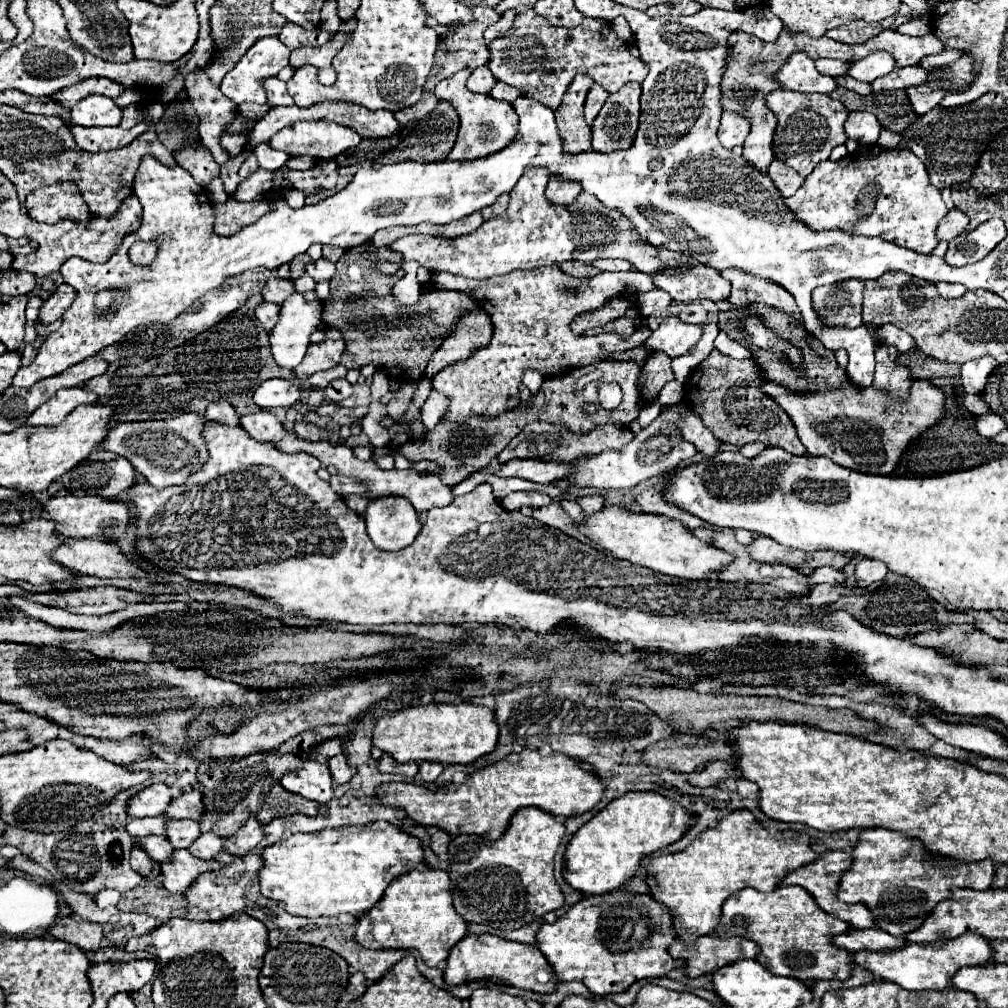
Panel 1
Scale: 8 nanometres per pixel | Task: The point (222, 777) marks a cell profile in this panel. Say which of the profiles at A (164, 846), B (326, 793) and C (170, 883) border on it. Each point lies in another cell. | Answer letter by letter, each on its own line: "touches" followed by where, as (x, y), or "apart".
A: apart
B: touches (294, 771)
C: apart

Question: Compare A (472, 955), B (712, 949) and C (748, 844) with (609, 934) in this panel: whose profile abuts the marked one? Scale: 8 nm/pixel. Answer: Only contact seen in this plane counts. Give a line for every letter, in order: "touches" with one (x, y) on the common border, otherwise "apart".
A: touches (548, 961)
B: touches (675, 957)
C: touches (669, 910)

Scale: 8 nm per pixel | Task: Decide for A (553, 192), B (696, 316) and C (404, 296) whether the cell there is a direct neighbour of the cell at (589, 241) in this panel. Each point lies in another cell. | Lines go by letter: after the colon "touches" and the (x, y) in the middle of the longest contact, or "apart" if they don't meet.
A: touches (557, 205)
B: touches (691, 301)
C: touches (412, 260)

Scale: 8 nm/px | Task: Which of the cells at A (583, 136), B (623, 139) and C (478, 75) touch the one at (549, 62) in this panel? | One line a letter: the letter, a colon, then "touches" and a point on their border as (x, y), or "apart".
A: touches (570, 84)
B: touches (624, 85)
C: touches (492, 72)

